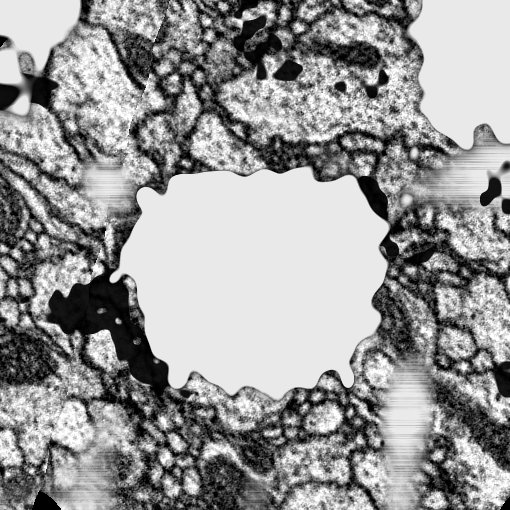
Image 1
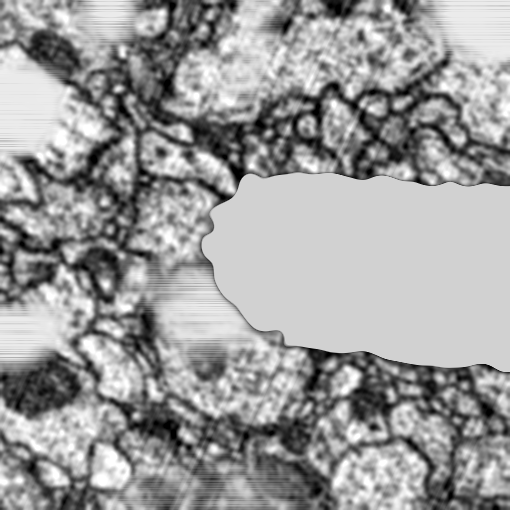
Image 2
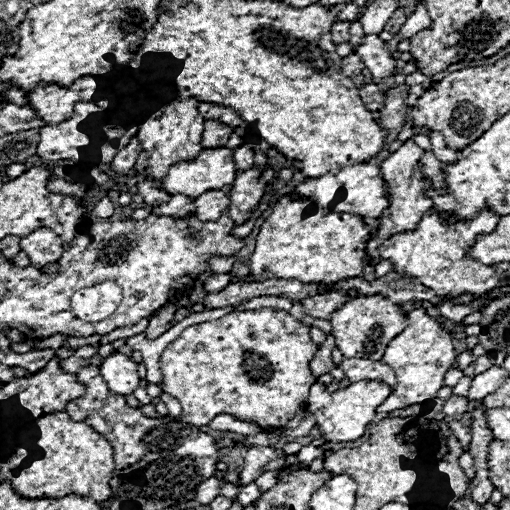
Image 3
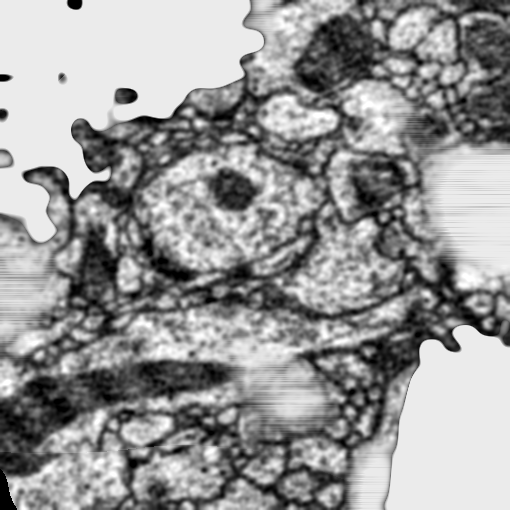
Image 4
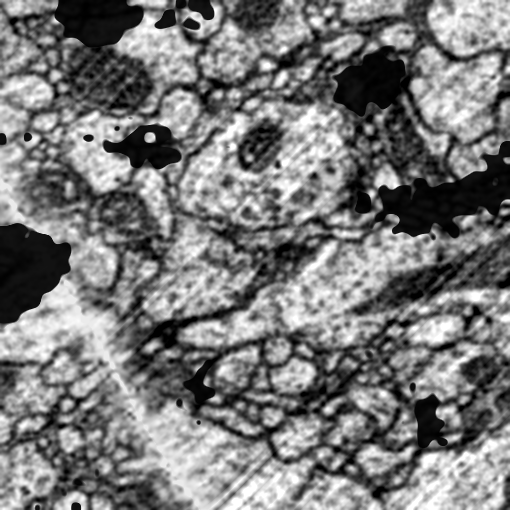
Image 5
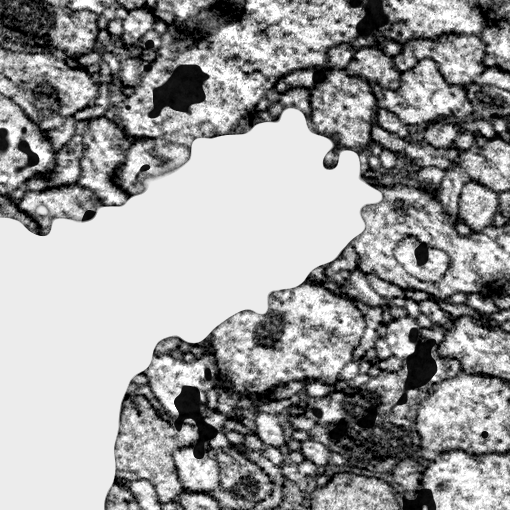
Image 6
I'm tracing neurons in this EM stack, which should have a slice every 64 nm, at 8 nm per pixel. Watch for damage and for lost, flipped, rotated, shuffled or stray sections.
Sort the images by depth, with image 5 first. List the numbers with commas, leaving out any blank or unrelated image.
5, 4, 2, 1, 3, 6

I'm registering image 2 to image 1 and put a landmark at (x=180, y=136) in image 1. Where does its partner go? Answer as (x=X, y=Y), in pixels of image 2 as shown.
(x=124, y=155)

